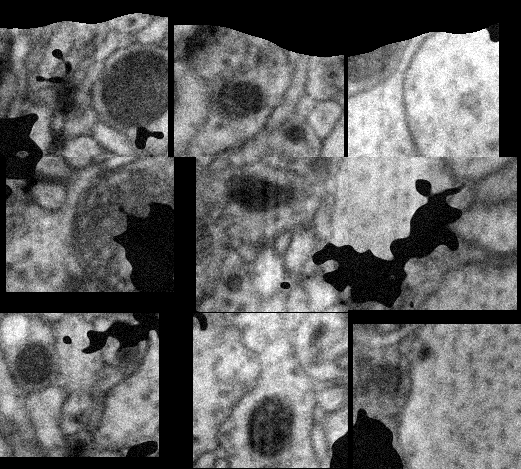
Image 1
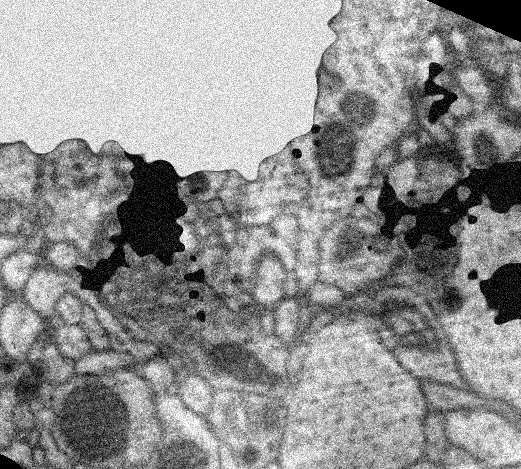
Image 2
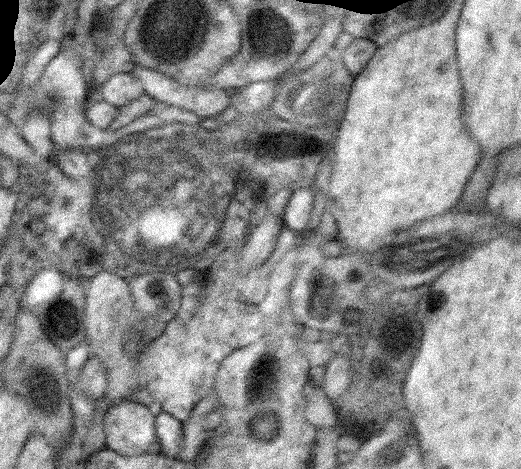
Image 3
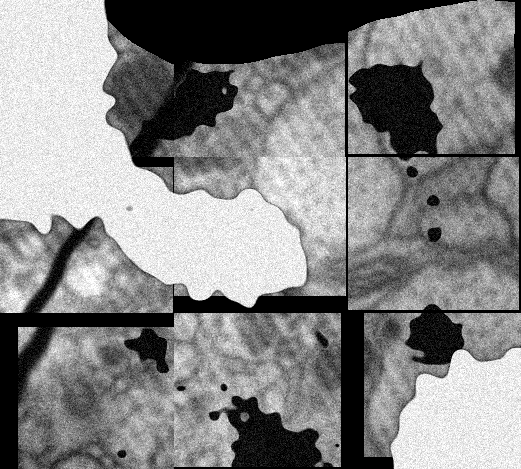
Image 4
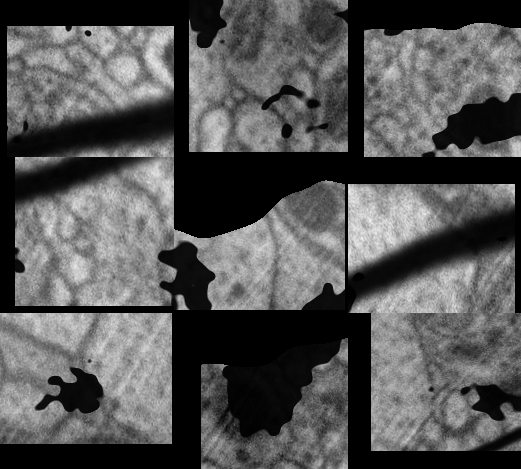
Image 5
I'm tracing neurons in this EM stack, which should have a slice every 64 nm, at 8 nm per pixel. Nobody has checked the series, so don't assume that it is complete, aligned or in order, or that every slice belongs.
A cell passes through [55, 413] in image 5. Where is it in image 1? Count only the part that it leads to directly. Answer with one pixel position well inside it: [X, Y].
[510, 227]

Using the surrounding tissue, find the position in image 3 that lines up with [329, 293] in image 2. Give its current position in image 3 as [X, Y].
[324, 249]

